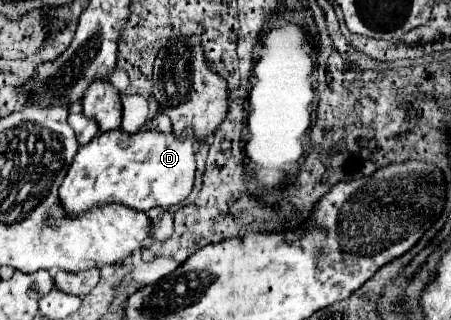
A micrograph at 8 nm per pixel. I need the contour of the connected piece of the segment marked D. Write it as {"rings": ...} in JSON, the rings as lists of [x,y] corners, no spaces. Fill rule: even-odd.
{"rings":[[[190,130],[180,138],[172,132],[102,132],[96,140],[78,150],[58,188],[58,198],[64,218],[78,218],[92,208],[110,204],[122,204],[140,212],[148,212],[154,206],[170,208],[192,192],[194,170],[194,138]]]}

